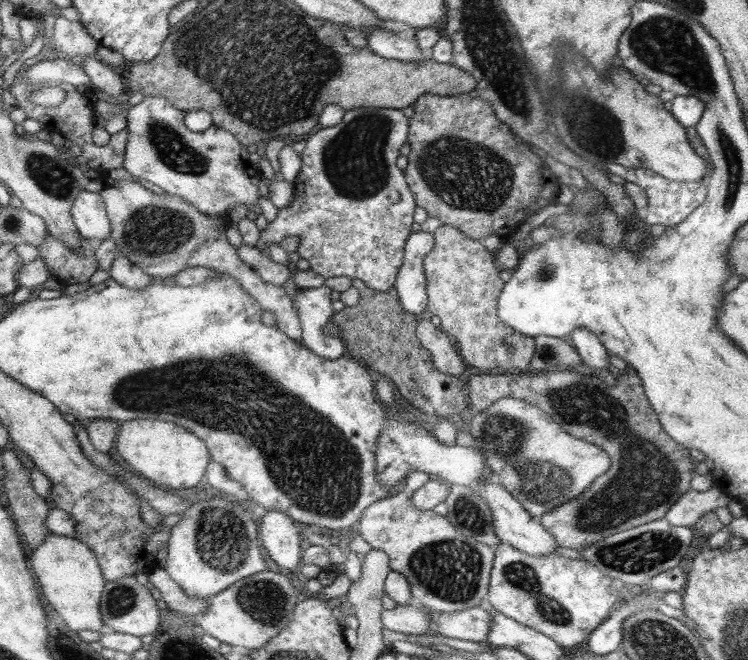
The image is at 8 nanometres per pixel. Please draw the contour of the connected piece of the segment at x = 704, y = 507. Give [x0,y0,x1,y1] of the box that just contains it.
[664,486,730,528]

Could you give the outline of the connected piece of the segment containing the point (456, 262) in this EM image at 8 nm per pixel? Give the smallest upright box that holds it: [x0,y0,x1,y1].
[423,225,535,370]

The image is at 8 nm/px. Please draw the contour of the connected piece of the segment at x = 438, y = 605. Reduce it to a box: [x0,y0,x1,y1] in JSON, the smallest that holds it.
[356,472,494,612]

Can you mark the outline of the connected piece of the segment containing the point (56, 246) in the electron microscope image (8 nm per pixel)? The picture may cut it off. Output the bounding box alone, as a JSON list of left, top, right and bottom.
[37,232,100,286]

